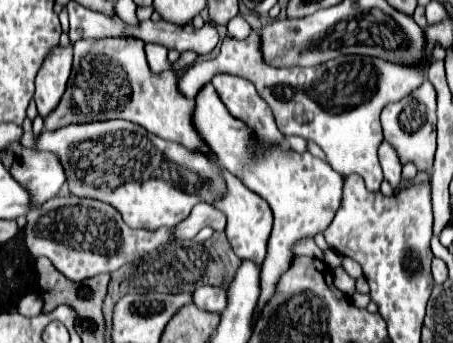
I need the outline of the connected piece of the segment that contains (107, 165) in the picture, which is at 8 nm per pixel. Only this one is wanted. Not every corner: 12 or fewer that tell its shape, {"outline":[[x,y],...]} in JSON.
{"outline":[[127,120],[43,132],[73,196],[177,226],[223,178]]}

